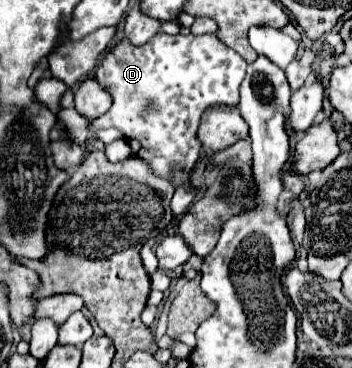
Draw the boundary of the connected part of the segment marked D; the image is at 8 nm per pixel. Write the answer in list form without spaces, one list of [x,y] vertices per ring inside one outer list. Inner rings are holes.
[[[155,34],[143,46],[133,46],[129,44],[129,40],[123,40],[103,58],[103,62],[95,72],[97,82],[111,94],[113,104],[103,116],[91,122],[89,126],[91,136],[80,146],[84,152],[87,152],[87,146],[97,140],[95,138],[97,130],[117,128],[123,132],[129,146],[133,148],[133,156],[149,162],[149,166],[155,170],[157,176],[163,176],[167,180],[173,180],[173,178],[187,180],[201,154],[201,142],[197,140],[201,114],[205,112],[205,108],[213,104],[237,106],[239,86],[241,86],[241,80],[245,78],[245,68],[247,68],[247,62],[237,52],[221,44],[221,40],[217,40],[215,34],[203,34],[203,36]]]

